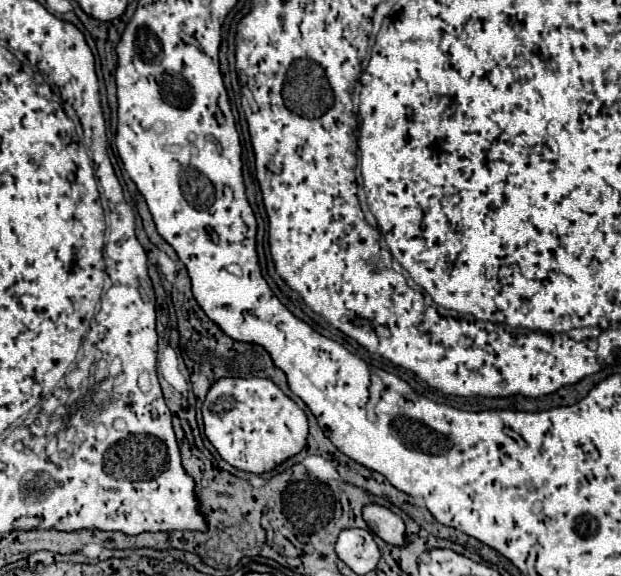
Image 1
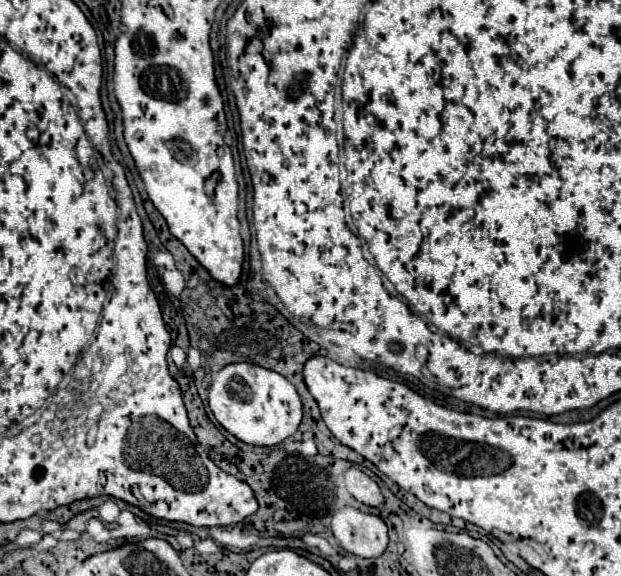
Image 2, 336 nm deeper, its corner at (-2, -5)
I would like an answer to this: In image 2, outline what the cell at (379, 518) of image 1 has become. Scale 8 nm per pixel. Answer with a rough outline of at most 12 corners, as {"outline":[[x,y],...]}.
{"outline":[[357,468],[345,472],[345,488],[361,504],[383,506],[377,482]]}

